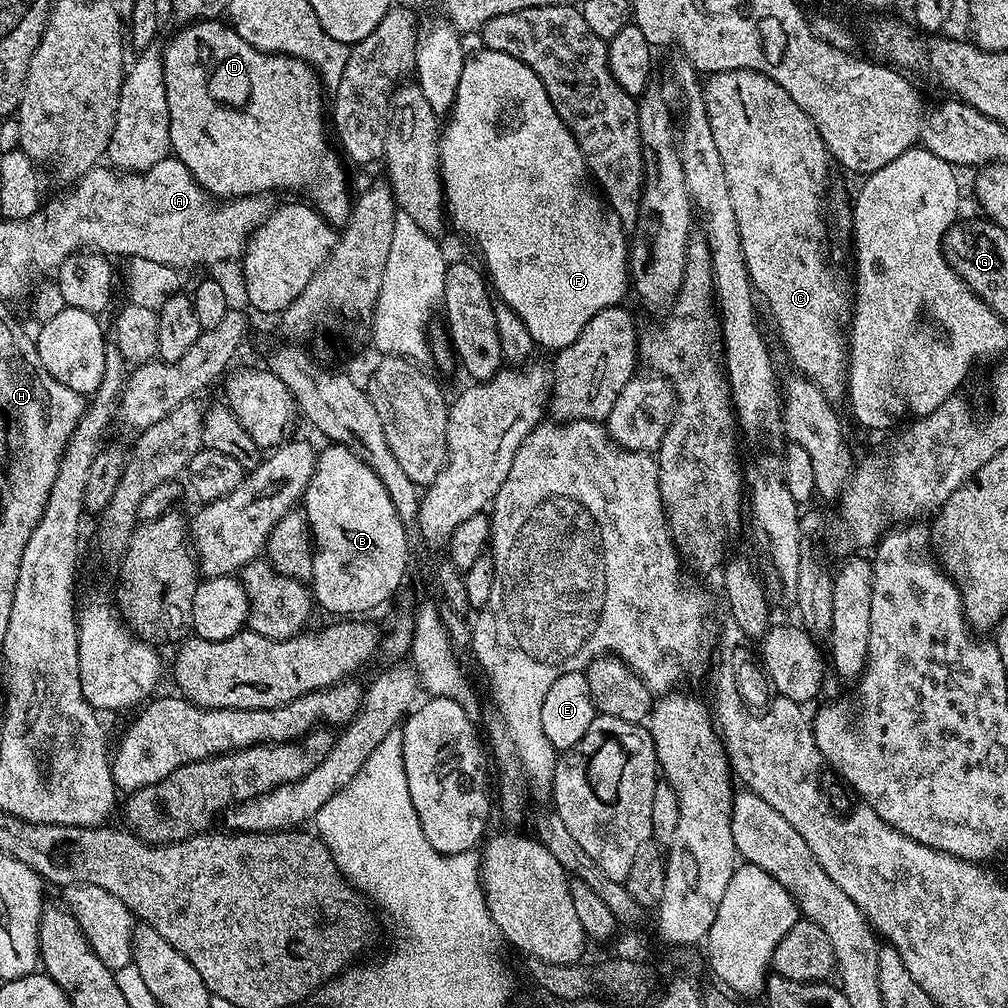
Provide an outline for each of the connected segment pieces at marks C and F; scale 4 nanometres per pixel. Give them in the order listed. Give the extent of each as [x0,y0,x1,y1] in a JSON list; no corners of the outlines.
[[703,68,853,402],[440,47,630,350]]

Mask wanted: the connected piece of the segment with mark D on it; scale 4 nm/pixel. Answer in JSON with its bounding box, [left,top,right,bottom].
[162,19,354,226]

